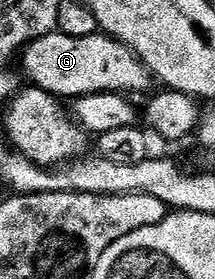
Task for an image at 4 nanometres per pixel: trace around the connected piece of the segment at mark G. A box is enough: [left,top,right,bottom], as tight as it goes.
[22,30,154,101]

